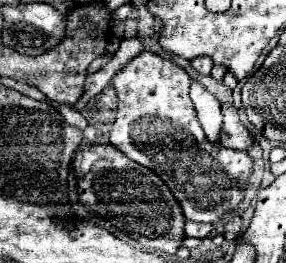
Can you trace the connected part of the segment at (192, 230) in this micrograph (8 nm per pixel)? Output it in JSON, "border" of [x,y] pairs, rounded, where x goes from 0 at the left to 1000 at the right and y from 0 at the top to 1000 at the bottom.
{"border":[[[654,844],[647,852],[647,897],[724,905],[738,882],[745,882],[745,859],[724,859],[724,852],[696,852],[696,844]]]}

